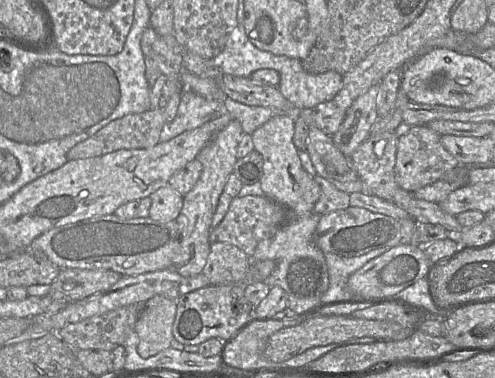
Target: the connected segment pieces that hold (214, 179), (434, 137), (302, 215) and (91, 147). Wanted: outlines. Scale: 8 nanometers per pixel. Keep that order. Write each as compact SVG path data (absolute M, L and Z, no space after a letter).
M232 119L215 134L198 154L197 158L202 163L202 173L192 190L183 196L183 207L175 220L180 229L178 254L175 256L173 267L167 269L174 269L185 277L202 273L210 252L212 218L225 183L238 160L236 156L237 146L243 134L240 122Z
M427 125L409 127L398 135L394 175L400 188L414 192L436 182L459 165L457 159L443 147L440 139L441 136Z
M279 113L252 133L254 149L263 158L259 183L264 196L284 205L290 211L290 220L273 236L260 242L251 259L276 262L275 270L264 282L281 287L288 297L287 307L297 314L304 314L321 305L321 296L329 287L329 276L325 254L316 245L316 228L321 216L314 212L314 205L320 197L321 188L302 167L293 144L294 125L294 116Z
M149 109L141 113L133 113L111 121L97 133L79 142L67 153L67 159L78 160L102 156L121 149L151 148L160 141L160 133L166 124L163 110Z

